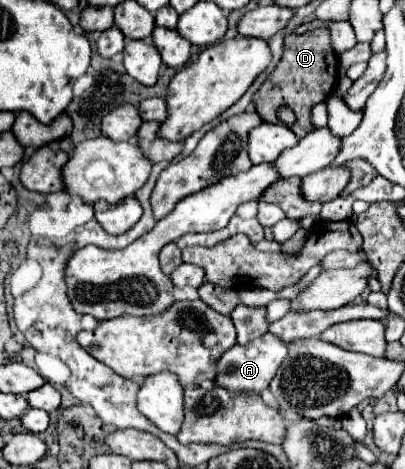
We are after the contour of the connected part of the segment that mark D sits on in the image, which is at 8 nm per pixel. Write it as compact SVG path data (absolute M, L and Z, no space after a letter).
M317 28L315 32L307 32L303 36L299 34L287 34L285 36L285 52L281 62L275 66L273 76L263 82L263 86L255 92L253 104L261 118L265 122L281 122L277 116L277 110L283 106L289 106L297 120L295 124L289 124L289 128L299 136L307 136L315 126L311 126L311 110L315 104L323 102L325 96L333 92L337 84L337 54L331 46L331 34L327 28Z

